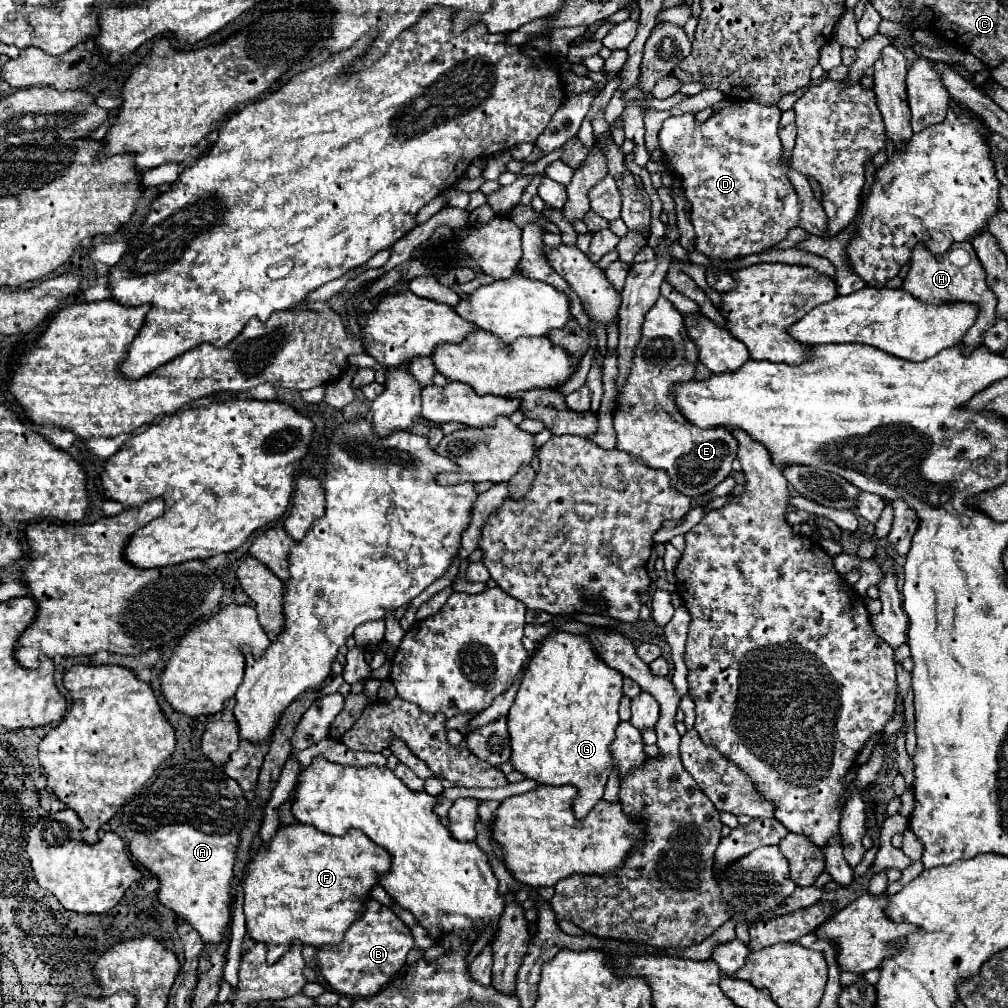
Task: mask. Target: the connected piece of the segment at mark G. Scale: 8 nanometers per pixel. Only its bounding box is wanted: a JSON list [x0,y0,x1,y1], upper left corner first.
[508,633,622,819]

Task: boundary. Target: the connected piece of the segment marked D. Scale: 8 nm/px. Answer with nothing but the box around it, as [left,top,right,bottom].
[658,101,800,261]

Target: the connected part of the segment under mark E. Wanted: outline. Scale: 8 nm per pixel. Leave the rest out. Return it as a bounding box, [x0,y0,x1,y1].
[614,295,738,497]

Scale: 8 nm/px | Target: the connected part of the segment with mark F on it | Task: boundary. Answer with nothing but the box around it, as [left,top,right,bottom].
[244,823,390,965]

